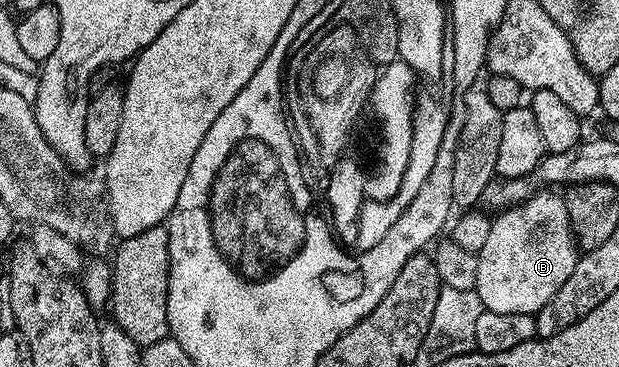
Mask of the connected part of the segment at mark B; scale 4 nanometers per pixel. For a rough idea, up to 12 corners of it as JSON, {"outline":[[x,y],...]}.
{"outline":[[551,189],[492,218],[477,252],[484,310],[541,310],[576,268]]}

